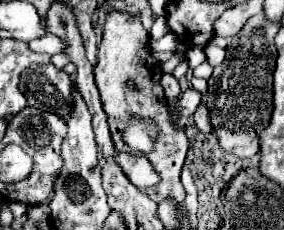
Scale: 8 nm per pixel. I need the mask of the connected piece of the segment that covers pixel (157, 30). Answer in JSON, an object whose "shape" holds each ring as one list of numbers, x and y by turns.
{"shape":[[157,16,155,22,153,22,153,26,151,26,149,36,151,36,151,38,161,38,161,36,165,36,167,32,169,32,169,26,167,26,165,18,163,18,163,16]]}

